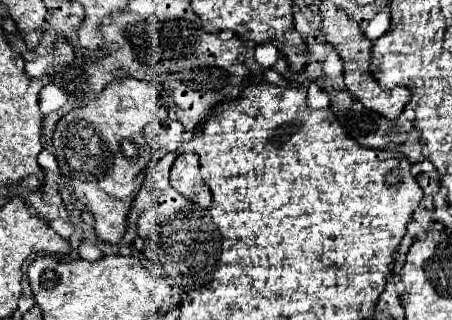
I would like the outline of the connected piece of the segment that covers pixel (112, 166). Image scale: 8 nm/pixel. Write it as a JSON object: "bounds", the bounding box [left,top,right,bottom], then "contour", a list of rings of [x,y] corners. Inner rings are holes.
{"bounds":[52,79,160,243],"contour":[[[114,79],[94,101],[64,113],[56,123],[52,145],[58,167],[74,187],[78,201],[94,215],[96,235],[106,243],[118,243],[124,237],[128,211],[152,155],[142,131],[146,123],[158,119],[158,99],[160,91],[150,81]]]}

